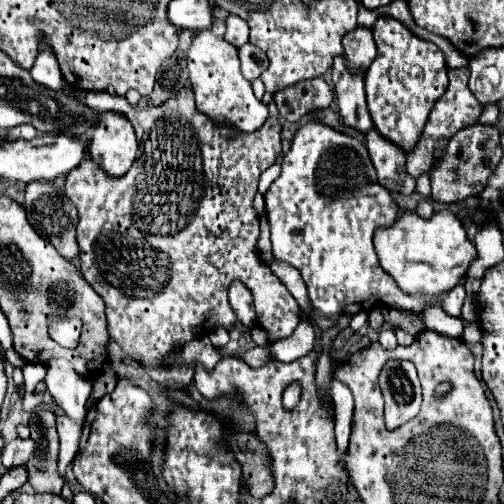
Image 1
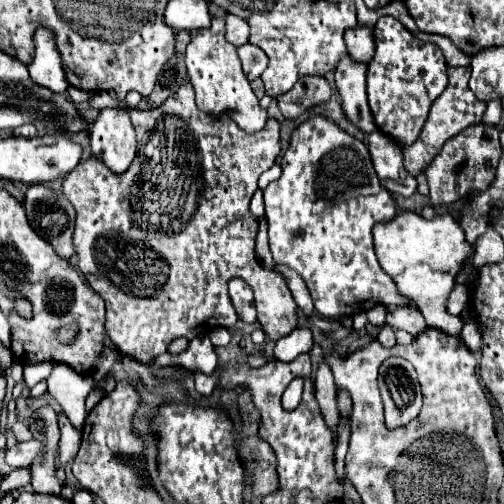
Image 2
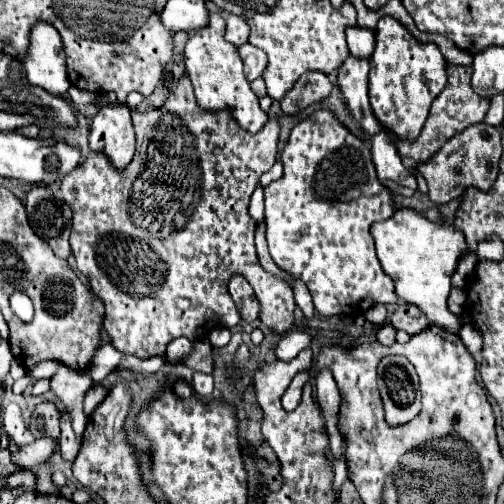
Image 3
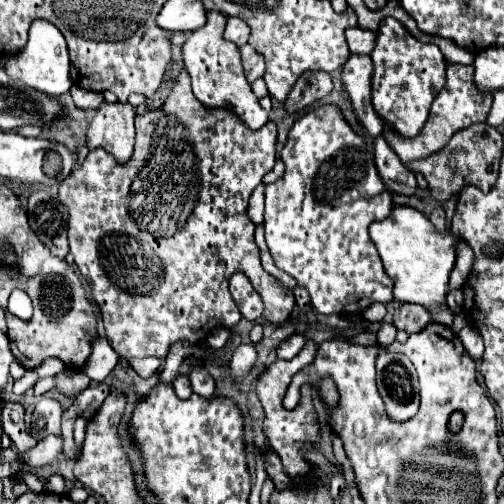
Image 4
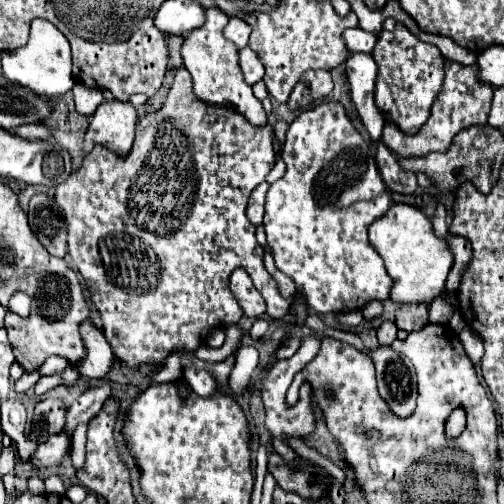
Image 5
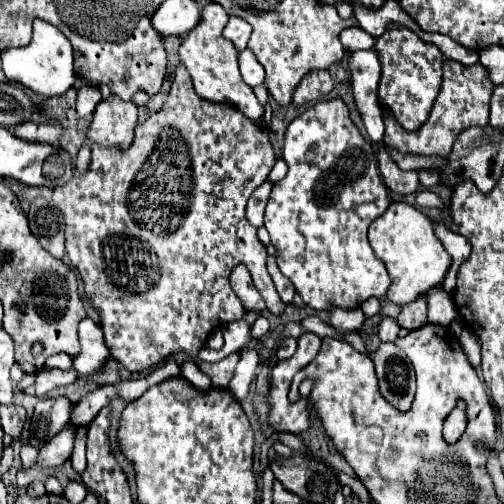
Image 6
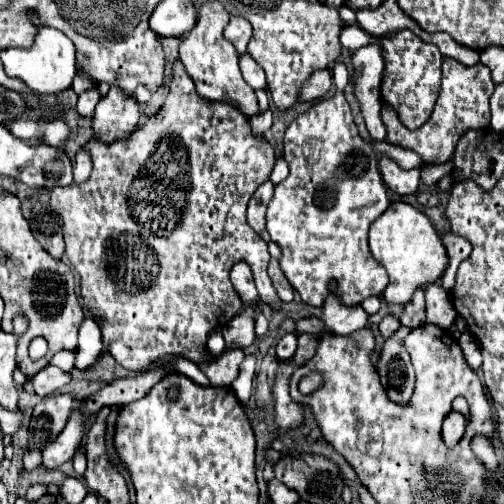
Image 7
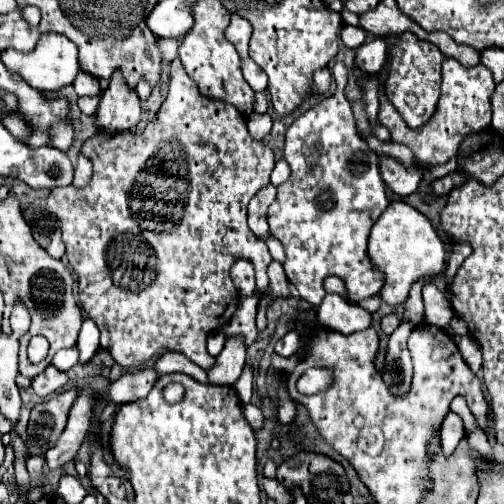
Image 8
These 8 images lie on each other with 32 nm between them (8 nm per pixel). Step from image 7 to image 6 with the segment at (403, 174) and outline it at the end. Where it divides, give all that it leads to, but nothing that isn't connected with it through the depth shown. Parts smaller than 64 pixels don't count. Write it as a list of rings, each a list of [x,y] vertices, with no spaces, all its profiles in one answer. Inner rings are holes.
[[[382,146],[378,150],[378,168],[384,184],[398,194],[412,194],[418,188],[418,174],[416,172],[404,172],[396,166],[388,150]]]

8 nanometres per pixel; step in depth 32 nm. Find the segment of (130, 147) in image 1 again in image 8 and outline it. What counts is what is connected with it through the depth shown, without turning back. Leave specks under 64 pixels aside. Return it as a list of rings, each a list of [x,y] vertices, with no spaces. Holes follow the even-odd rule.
[[[120,72],[112,76],[108,90],[102,94],[96,110],[96,126],[102,132],[128,132],[140,120],[140,100],[134,90],[124,84]]]

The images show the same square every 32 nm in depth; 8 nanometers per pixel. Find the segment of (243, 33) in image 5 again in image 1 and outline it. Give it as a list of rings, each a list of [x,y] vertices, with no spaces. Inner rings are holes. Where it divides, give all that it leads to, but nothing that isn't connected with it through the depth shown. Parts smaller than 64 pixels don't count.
[[[230,14],[226,20],[226,28],[228,30],[224,34],[224,40],[230,42],[234,48],[240,48],[248,42],[248,24],[242,18]]]

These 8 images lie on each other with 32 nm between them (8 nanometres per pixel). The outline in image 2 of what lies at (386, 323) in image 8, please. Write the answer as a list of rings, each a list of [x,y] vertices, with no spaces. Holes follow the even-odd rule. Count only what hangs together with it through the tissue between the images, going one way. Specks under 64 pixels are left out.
[[[384,324],[384,326],[380,328],[380,332],[378,332],[378,342],[380,342],[382,346],[386,346],[386,348],[392,348],[392,346],[396,344],[394,330],[392,330],[388,324]]]

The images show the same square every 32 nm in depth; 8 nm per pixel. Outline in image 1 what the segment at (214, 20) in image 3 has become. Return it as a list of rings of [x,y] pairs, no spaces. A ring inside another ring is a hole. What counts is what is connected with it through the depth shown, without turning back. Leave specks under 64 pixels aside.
[[[214,20],[210,28],[194,34],[188,50],[188,72],[196,94],[196,106],[214,124],[232,126],[236,132],[254,132],[268,118],[268,108],[254,96],[252,84],[242,76],[238,50],[224,40],[224,32],[226,24],[222,20]]]

